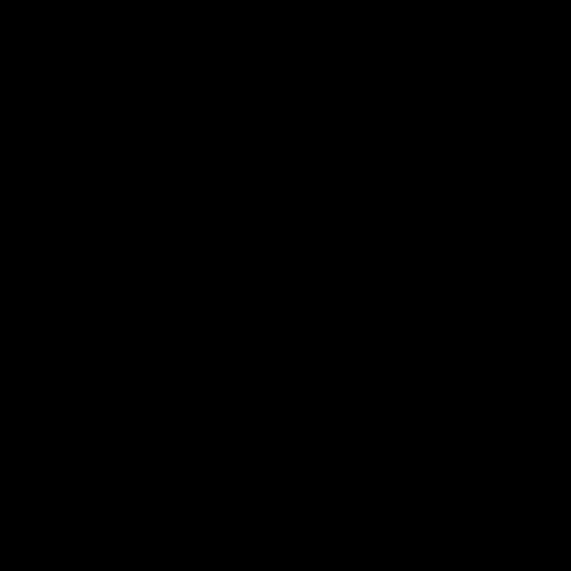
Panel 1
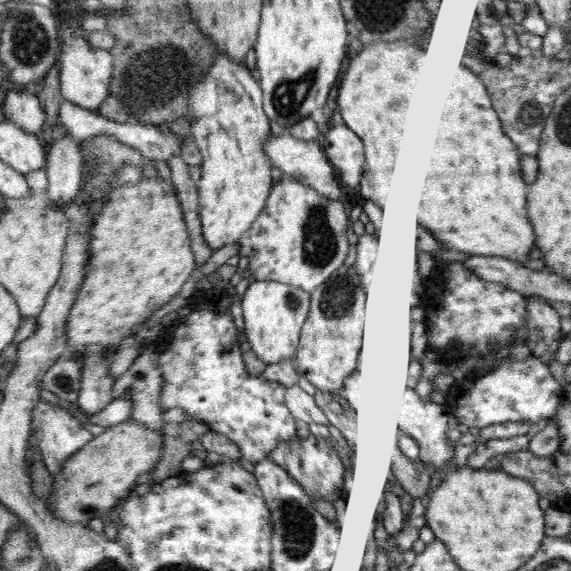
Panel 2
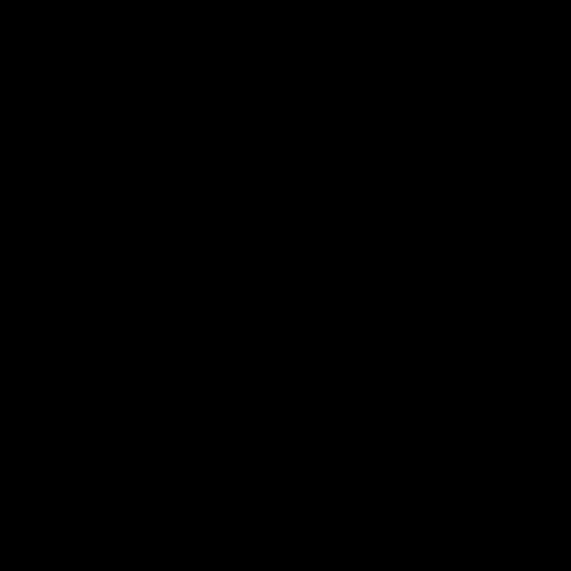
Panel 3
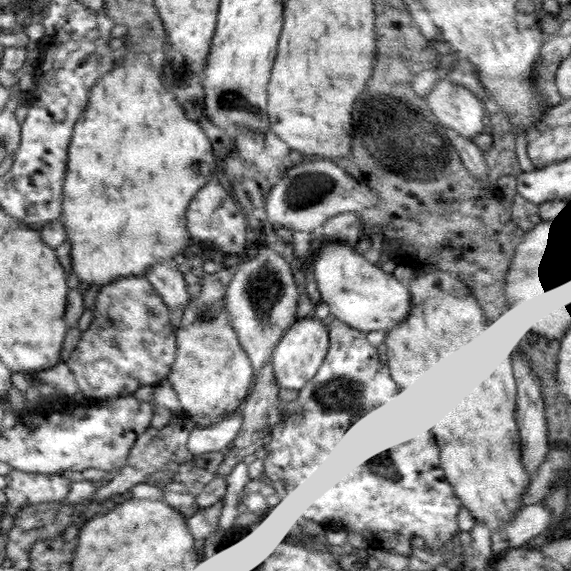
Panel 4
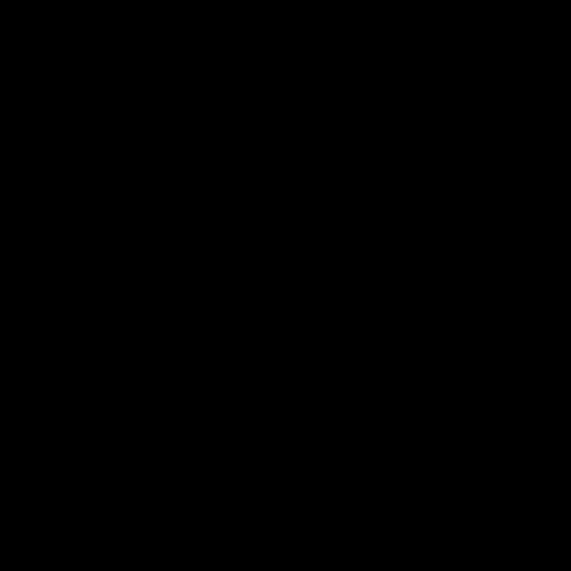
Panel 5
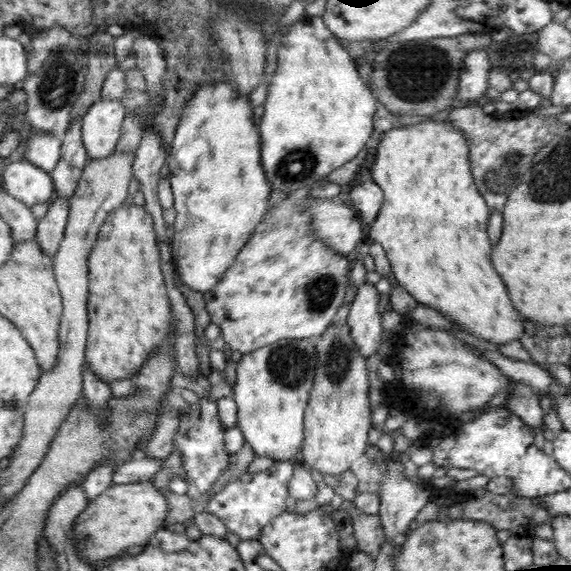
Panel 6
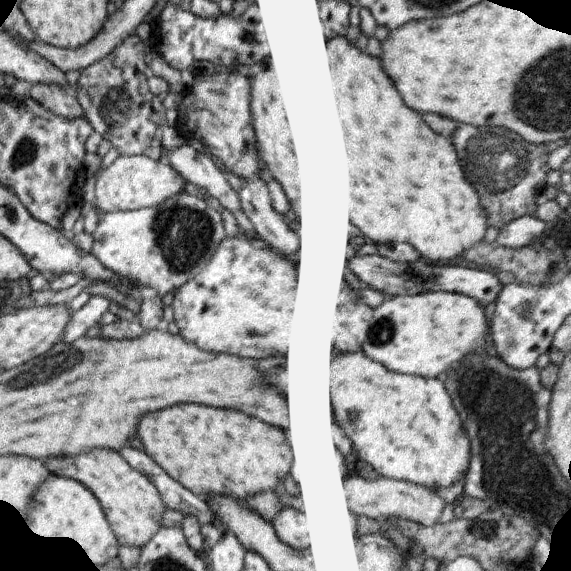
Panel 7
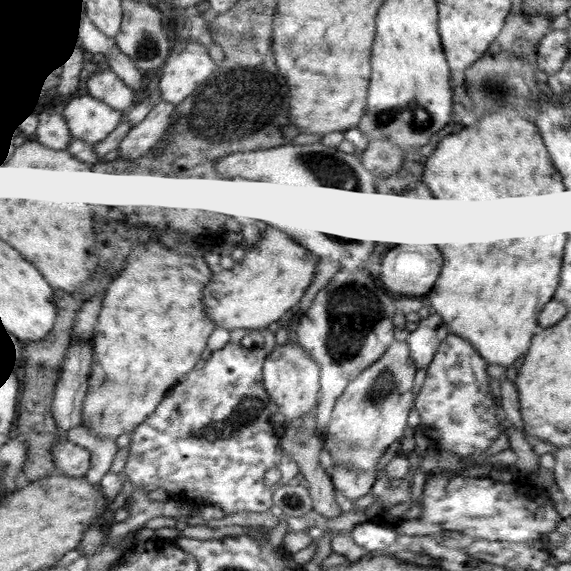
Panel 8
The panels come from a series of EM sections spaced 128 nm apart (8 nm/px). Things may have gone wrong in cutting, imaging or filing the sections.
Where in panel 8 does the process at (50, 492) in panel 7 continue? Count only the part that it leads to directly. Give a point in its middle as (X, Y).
(13, 295)

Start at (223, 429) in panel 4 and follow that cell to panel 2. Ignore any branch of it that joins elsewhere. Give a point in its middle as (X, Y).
(425, 422)

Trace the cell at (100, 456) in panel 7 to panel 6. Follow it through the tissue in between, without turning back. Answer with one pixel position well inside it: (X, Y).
(24, 293)

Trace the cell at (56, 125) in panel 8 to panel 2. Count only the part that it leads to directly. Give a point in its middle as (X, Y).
(11, 186)

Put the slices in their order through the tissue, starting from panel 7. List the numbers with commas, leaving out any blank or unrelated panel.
7, 6, 2, 8, 4

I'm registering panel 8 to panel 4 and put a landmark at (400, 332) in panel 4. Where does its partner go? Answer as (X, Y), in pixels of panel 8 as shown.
(192, 327)

